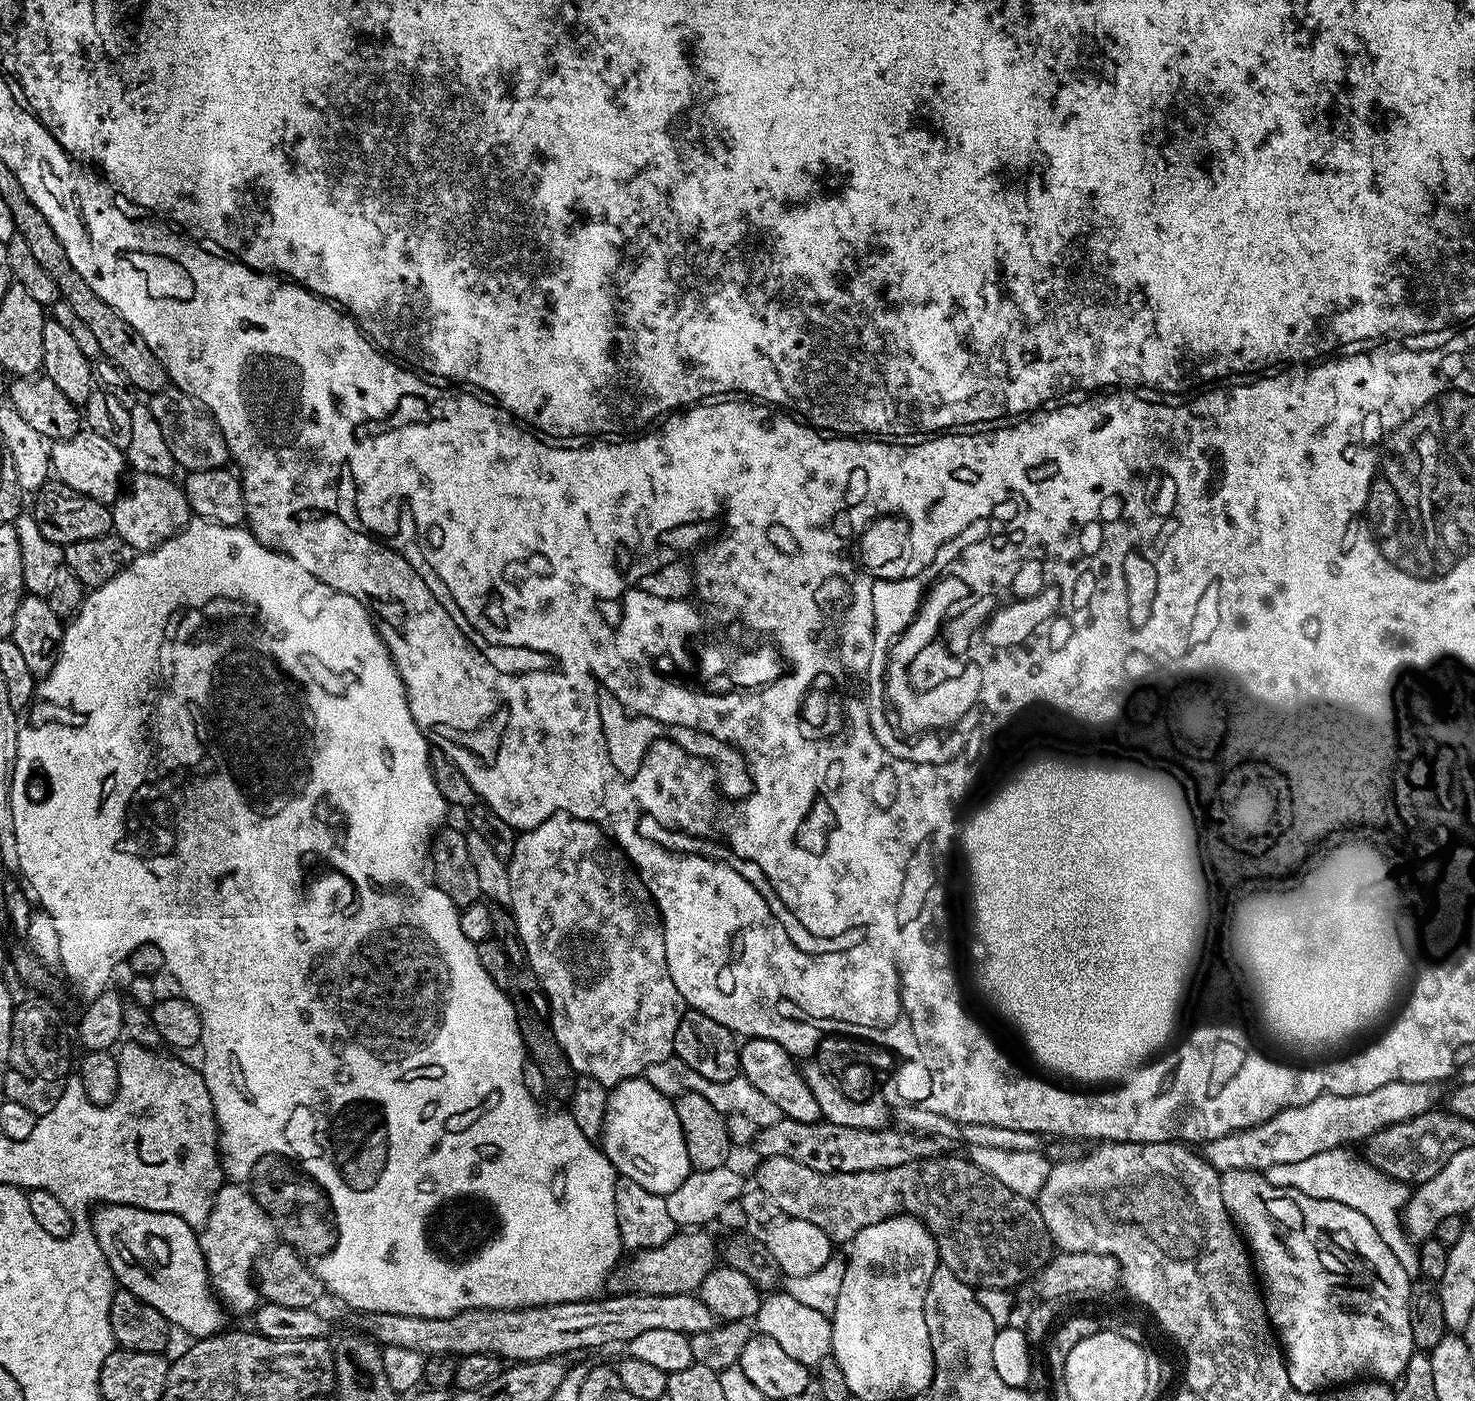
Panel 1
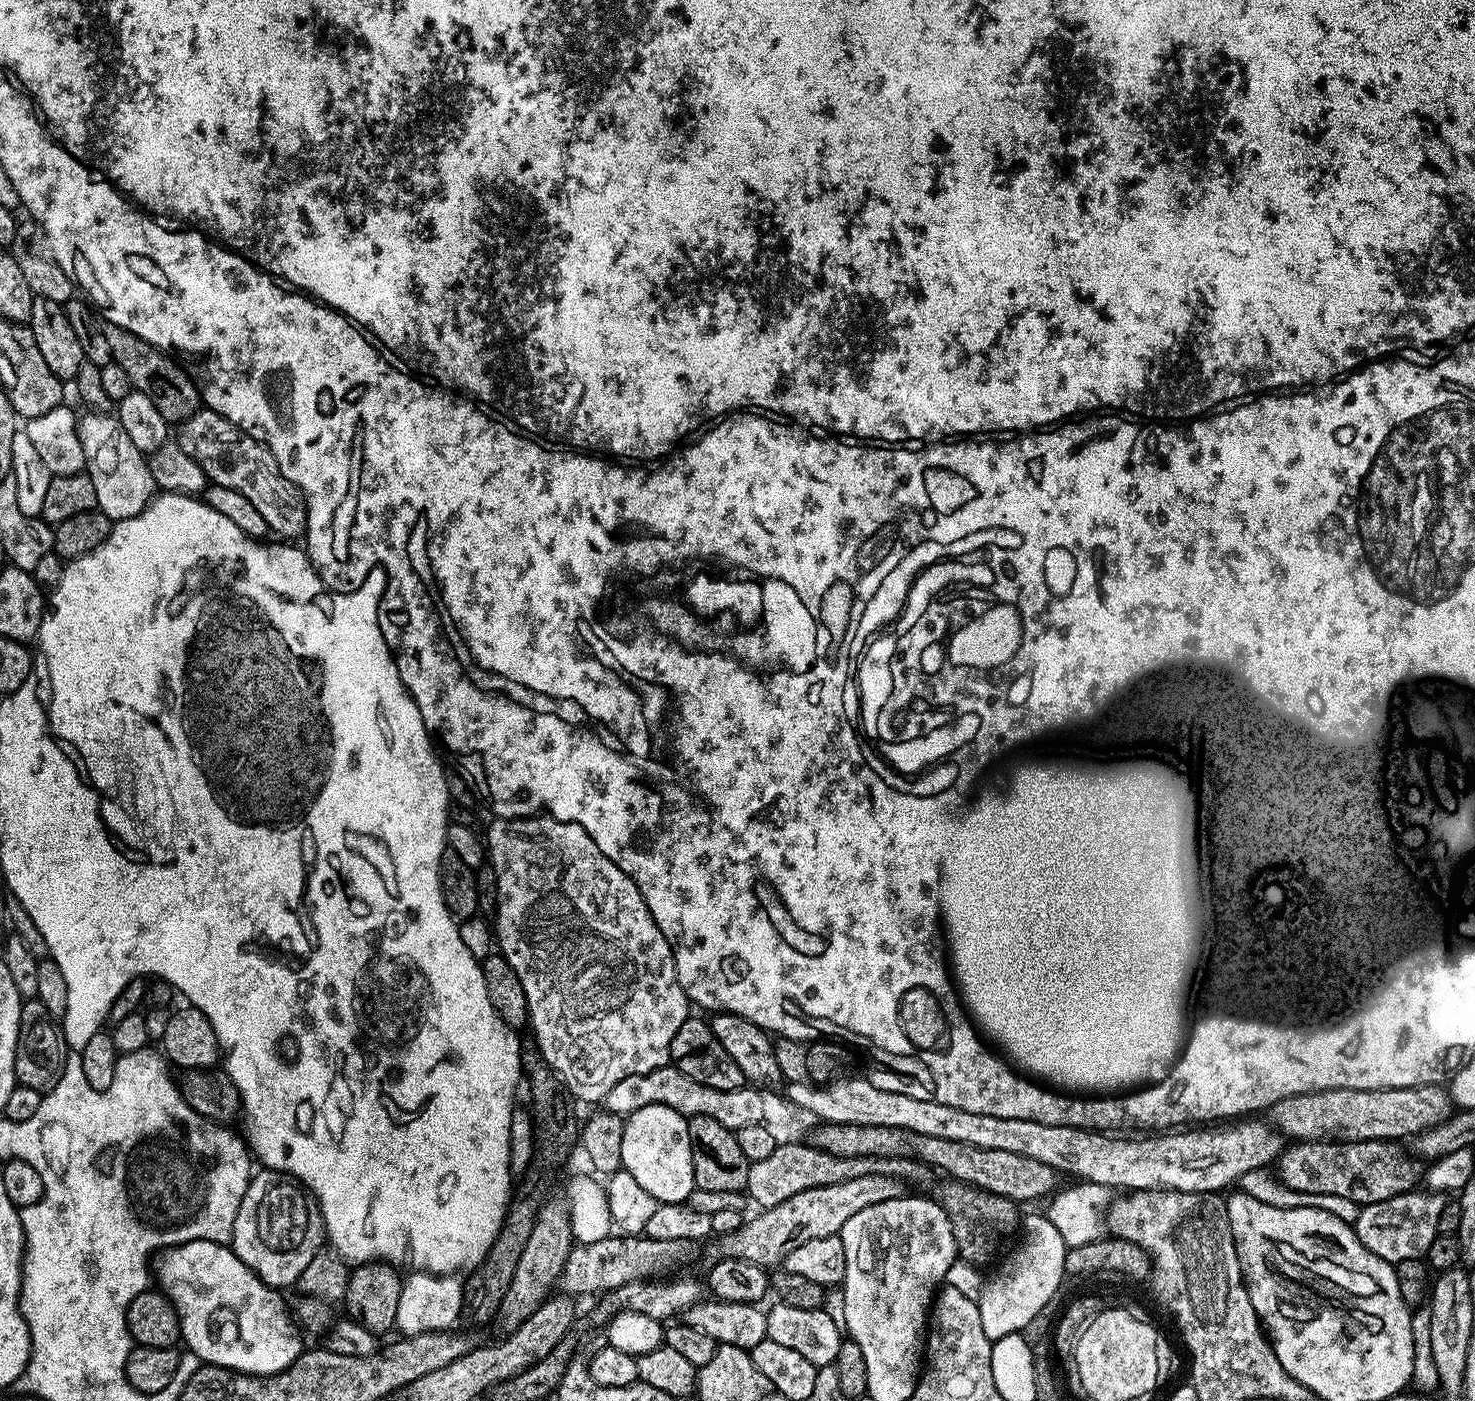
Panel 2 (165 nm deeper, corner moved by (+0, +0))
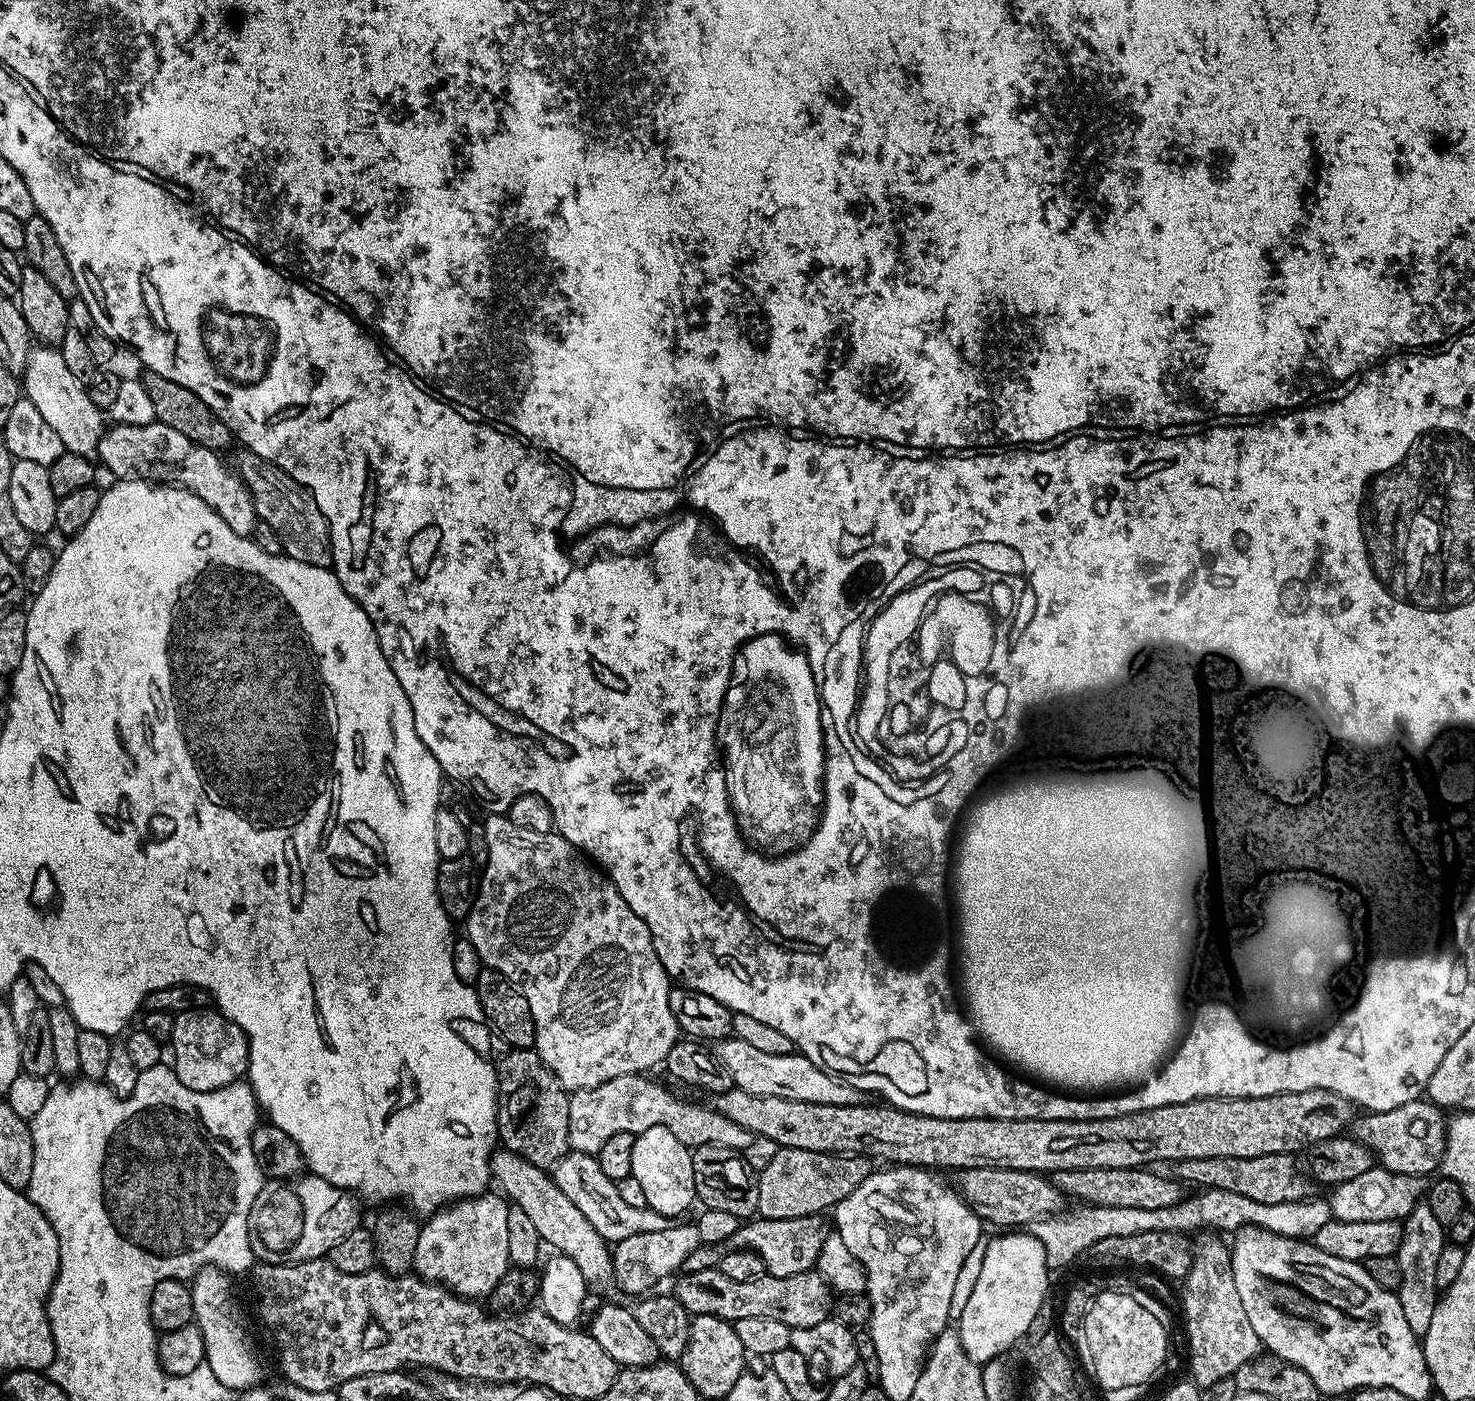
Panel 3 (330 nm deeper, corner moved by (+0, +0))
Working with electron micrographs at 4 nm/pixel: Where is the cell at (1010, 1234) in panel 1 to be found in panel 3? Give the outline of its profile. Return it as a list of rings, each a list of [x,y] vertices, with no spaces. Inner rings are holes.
[[[780,1148],[778,1154],[758,1173],[757,1213],[763,1219],[802,1218],[803,1216],[819,1216],[835,1209],[836,1203],[849,1196],[853,1190],[854,1180],[848,1177],[844,1169],[845,1157],[830,1152],[814,1150],[794,1150]]]

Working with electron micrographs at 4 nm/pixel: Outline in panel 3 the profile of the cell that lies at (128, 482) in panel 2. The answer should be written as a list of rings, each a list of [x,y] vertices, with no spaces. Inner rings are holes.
[[[40,346],[28,356],[28,364],[22,373],[22,392],[26,399],[38,406],[38,414],[42,414],[42,419],[58,430],[58,438],[62,438],[65,452],[89,458],[96,456],[96,448],[106,431],[105,413],[94,406],[94,402],[90,402],[85,381],[70,374],[59,347]]]

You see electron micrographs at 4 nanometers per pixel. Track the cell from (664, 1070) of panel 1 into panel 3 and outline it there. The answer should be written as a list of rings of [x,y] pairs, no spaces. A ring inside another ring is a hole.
[[[626,1074],[622,1078],[610,1078],[610,1082],[602,1082],[602,1086],[593,1088],[583,1088],[571,1093],[568,1097],[570,1106],[570,1134],[568,1135],[568,1146],[573,1152],[598,1153],[602,1150],[602,1145],[609,1138],[614,1138],[614,1134],[626,1134],[635,1132],[637,1134],[650,1130],[650,1126],[666,1126],[670,1134],[674,1134],[681,1142],[687,1144],[689,1149],[695,1150],[706,1146],[726,1146],[743,1150],[750,1146],[753,1135],[750,1130],[738,1126],[738,1122],[730,1122],[722,1114],[718,1114],[716,1109],[704,1104],[691,1104],[688,1100],[679,1100],[672,1092],[667,1092],[662,1085],[648,1074]]]

